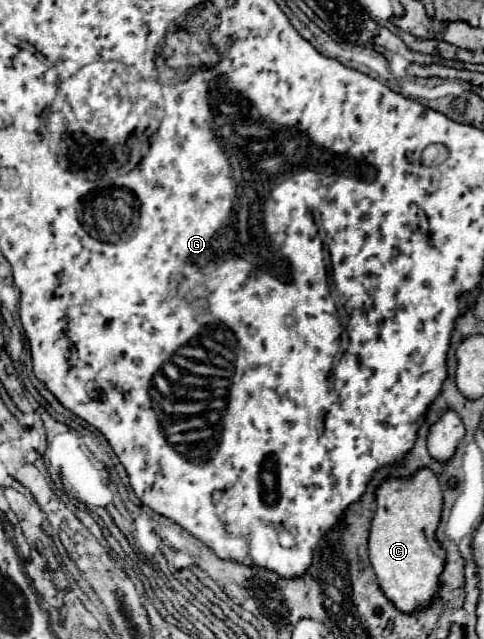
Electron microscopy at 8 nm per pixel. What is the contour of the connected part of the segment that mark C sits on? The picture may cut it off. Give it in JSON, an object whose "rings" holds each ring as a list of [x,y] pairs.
{"rings":[[[419,468],[407,480],[387,478],[375,490],[377,510],[369,530],[369,560],[385,596],[403,612],[427,606],[439,590],[439,574],[445,564],[445,552],[435,540],[439,526],[443,494],[439,480],[429,468]]]}

